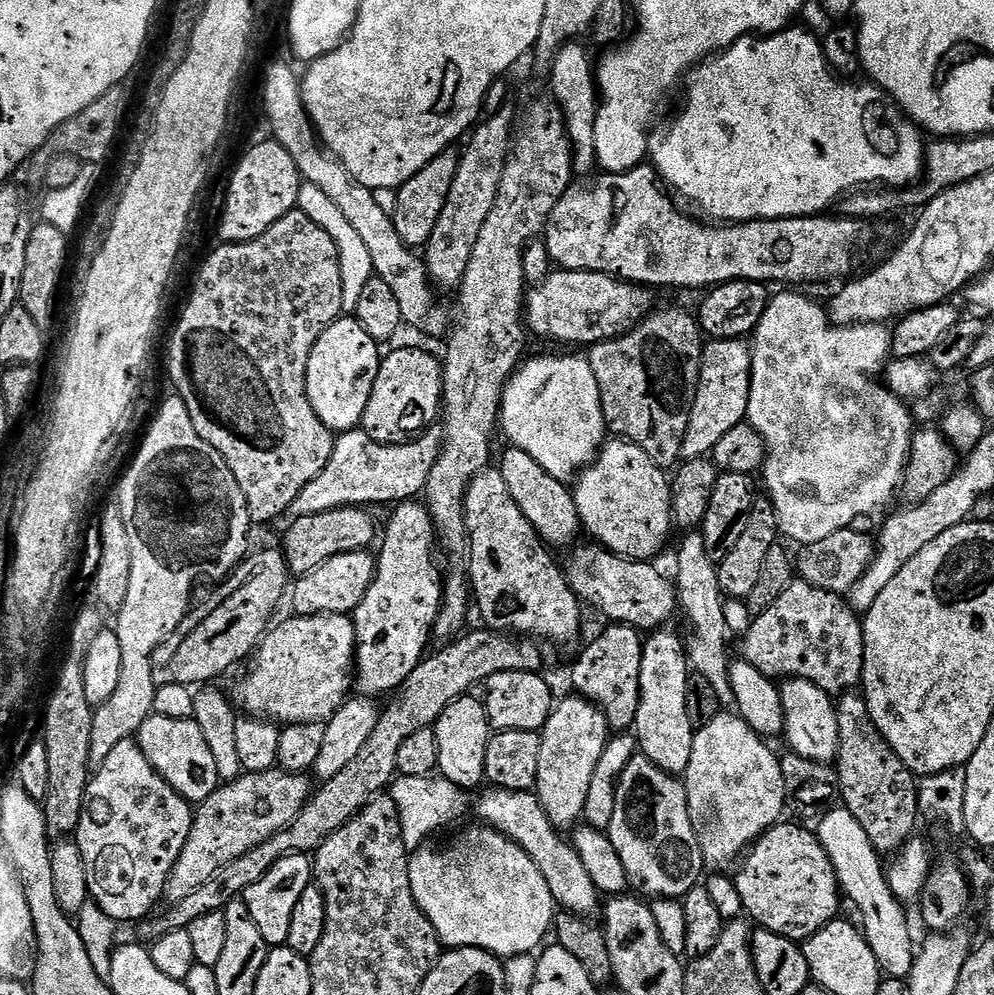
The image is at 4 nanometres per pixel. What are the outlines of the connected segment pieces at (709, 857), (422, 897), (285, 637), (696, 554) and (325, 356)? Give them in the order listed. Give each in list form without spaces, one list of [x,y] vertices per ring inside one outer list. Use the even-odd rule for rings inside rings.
[[[721,711],[708,726],[695,731],[694,750],[690,750],[690,766],[682,777],[688,789],[690,818],[698,846],[704,855],[704,863],[711,867],[713,864],[716,870],[731,869],[741,859],[740,851],[743,848],[751,849],[764,833],[781,823],[783,816],[780,815],[786,812],[781,757],[775,756],[768,749],[769,741],[752,729],[739,714],[729,712]]]
[[[475,827],[458,833],[441,848],[425,846],[415,849],[408,857],[410,890],[414,890],[414,898],[434,926],[441,945],[449,949],[481,948],[501,958],[535,953],[545,943],[544,935],[547,932],[549,935],[558,911],[556,899],[550,894],[550,886],[546,886],[542,870],[530,862],[530,854],[526,854],[522,846],[495,828]]]
[[[318,614],[293,615],[291,619],[277,623],[261,639],[254,659],[247,665],[248,673],[236,688],[235,703],[240,703],[249,717],[267,718],[284,726],[327,722],[349,699],[354,688],[356,626],[353,617]]]
[[[688,530],[683,533],[684,541],[676,552],[676,599],[679,611],[684,612],[688,624],[692,627],[692,636],[696,640],[688,640],[688,662],[691,671],[697,676],[706,678],[718,694],[721,705],[728,706],[734,701],[734,690],[728,677],[728,639],[730,633],[726,626],[724,613],[725,595],[718,582],[718,565],[706,555],[706,544],[702,542],[702,534],[698,530]]]
[[[341,315],[326,330],[322,330],[322,338],[314,342],[314,350],[310,350],[310,362],[306,366],[306,394],[310,398],[310,406],[314,406],[314,414],[322,418],[326,427],[333,433],[351,432],[364,419],[366,402],[370,402],[370,390],[374,390],[374,378],[378,378],[378,370],[382,359],[381,345],[351,315]]]

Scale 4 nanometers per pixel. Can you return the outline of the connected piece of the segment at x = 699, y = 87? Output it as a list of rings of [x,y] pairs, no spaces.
[[[789,26],[782,32],[771,34],[753,34],[743,36],[722,52],[696,65],[686,76],[688,93],[684,96],[684,105],[676,116],[676,121],[669,126],[668,132],[657,131],[650,140],[650,163],[660,175],[661,181],[681,201],[689,200],[696,208],[705,212],[712,222],[725,224],[744,224],[748,220],[773,220],[774,218],[798,218],[799,216],[818,216],[827,213],[841,196],[850,192],[867,189],[869,186],[887,186],[900,190],[911,186],[921,179],[924,170],[925,137],[905,116],[903,110],[892,101],[888,93],[871,82],[852,84],[851,79],[841,78],[833,72],[826,62],[820,40],[803,26]]]

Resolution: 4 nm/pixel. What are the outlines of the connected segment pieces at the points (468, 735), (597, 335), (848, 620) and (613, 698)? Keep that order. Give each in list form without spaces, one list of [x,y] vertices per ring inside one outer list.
[[[469,694],[450,702],[436,720],[434,731],[438,738],[438,772],[454,786],[473,790],[486,780],[486,750],[494,729],[488,722],[483,699]]]
[[[553,270],[527,293],[524,323],[531,335],[533,332],[560,344],[601,344],[637,328],[654,310],[652,296],[653,289],[610,274]]]
[[[799,578],[793,579],[792,584],[782,590],[778,602],[753,619],[750,630],[743,632],[741,640],[744,641],[740,644],[739,655],[767,676],[809,680],[829,694],[843,694],[861,687],[864,678],[864,625],[856,609],[841,593],[827,592]]]
[[[629,624],[607,625],[601,636],[596,636],[580,652],[576,665],[572,668],[572,684],[575,695],[596,704],[602,714],[606,714],[609,729],[616,734],[624,734],[635,725],[640,701],[640,667],[644,640],[637,629]]]

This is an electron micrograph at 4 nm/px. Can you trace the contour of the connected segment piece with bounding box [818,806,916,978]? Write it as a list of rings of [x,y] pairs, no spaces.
[[[833,806],[819,817],[818,835],[826,854],[830,858],[836,877],[840,880],[840,887],[843,895],[848,896],[856,903],[856,912],[860,915],[858,919],[859,927],[862,929],[866,942],[870,942],[870,950],[874,950],[874,958],[878,958],[880,971],[888,978],[907,978],[912,972],[912,963],[916,961],[914,944],[912,948],[912,932],[908,929],[908,916],[904,913],[905,905],[896,897],[894,890],[890,890],[888,885],[888,873],[886,864],[881,853],[876,851],[874,842],[870,842],[870,837],[866,835],[866,830],[862,830],[862,825],[850,810],[843,806]]]

